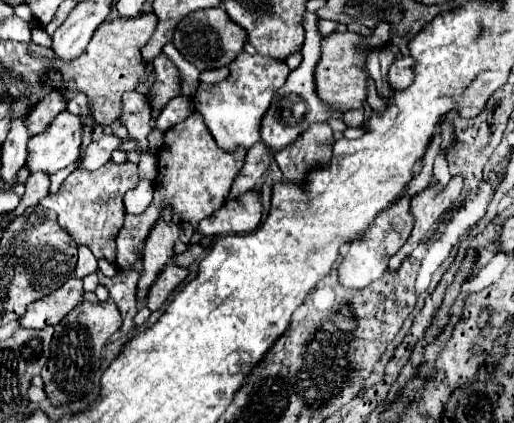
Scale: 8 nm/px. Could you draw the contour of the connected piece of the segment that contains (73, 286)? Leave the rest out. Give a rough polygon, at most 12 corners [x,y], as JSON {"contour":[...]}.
{"contour":[[82,281],[30,303],[20,327],[58,325],[82,301]]}

